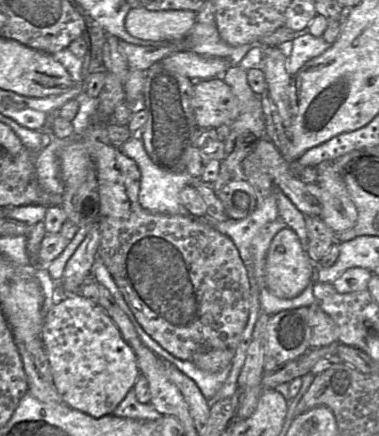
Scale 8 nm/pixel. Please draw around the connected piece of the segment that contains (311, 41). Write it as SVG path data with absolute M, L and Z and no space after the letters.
M308 32L293 39L291 53L286 58L288 74L294 75L307 61L322 54L329 46L322 36L315 37Z

